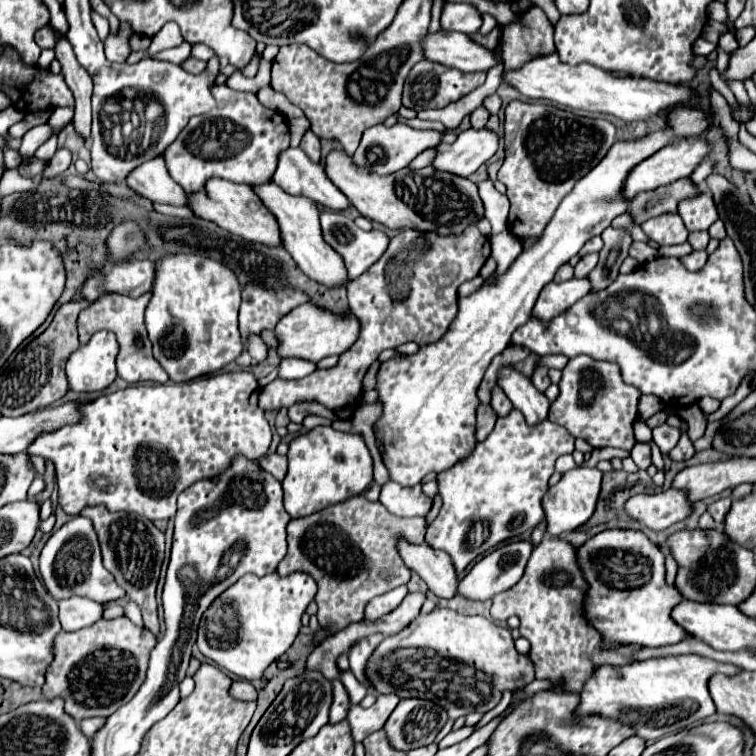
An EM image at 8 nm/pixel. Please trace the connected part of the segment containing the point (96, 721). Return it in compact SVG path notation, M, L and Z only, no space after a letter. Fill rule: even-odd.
M94 717L94 719L84 719L84 721L80 721L80 731L84 733L84 735L94 735L94 731L98 731L98 727L102 727L102 723L104 723L106 719L104 717Z

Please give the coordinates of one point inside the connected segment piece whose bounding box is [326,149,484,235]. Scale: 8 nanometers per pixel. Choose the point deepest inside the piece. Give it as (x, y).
(426, 200)

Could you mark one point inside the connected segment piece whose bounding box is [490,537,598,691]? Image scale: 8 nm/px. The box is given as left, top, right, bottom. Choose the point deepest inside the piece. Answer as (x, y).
(548, 599)

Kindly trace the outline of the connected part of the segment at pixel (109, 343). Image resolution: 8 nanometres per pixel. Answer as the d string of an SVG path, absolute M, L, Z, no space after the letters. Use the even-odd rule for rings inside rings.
M98 331L90 343L82 345L66 363L70 389L76 393L104 391L118 377L118 341L110 331Z

